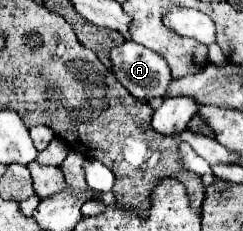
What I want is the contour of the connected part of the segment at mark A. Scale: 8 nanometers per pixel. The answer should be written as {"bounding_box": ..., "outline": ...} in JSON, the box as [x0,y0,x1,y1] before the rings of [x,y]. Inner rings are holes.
{"bounding_box":[110,40,174,102],"outline":[[[132,40],[116,46],[116,50],[110,50],[110,60],[112,60],[112,72],[118,78],[118,82],[140,102],[148,102],[150,98],[166,98],[168,84],[174,80],[170,74],[168,62],[154,50],[136,44]]]}

